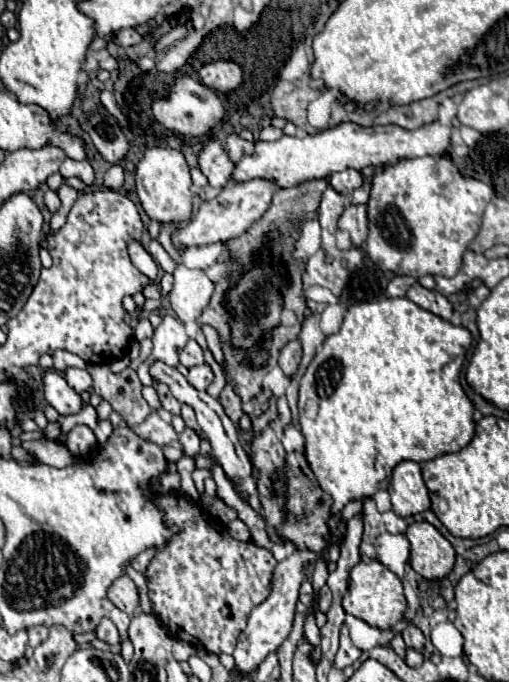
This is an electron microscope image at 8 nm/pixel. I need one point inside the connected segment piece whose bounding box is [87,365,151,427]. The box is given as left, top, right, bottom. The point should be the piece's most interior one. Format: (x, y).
(123, 390)

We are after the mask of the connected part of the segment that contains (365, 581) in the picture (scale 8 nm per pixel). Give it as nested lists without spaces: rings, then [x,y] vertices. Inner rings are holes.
[[[377,559],[371,561],[359,561],[349,575],[347,593],[343,595],[342,606],[345,613],[363,619],[365,623],[373,625],[380,630],[387,630],[399,623],[407,611],[407,601],[403,595],[403,585],[399,577],[389,571],[385,565],[381,565]]]

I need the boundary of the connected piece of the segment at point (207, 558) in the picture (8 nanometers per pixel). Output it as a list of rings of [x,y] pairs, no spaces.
[[[179,493],[155,495],[153,503],[165,513],[163,521],[167,527],[179,527],[179,533],[155,553],[145,571],[153,615],[167,627],[171,637],[201,645],[215,655],[231,655],[251,609],[267,599],[271,575],[277,565],[275,557],[271,551],[253,543],[239,543],[227,537],[225,527]]]

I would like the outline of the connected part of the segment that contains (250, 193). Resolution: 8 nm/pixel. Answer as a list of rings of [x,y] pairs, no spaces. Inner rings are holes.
[[[247,181],[247,183],[235,183],[235,185],[227,185],[221,189],[221,193],[211,199],[211,201],[203,201],[201,209],[197,211],[197,215],[193,215],[187,225],[177,227],[171,235],[171,241],[177,249],[187,249],[187,247],[201,247],[201,245],[209,245],[209,243],[225,243],[229,239],[235,239],[239,235],[243,235],[267,209],[271,203],[271,181]]]

